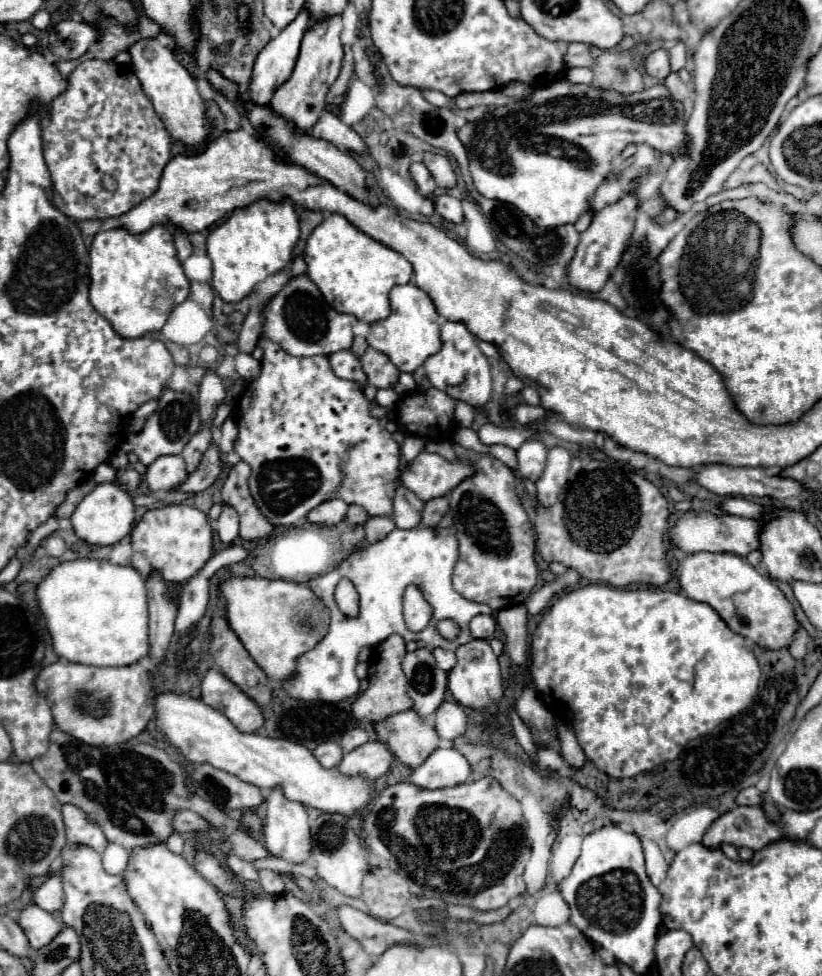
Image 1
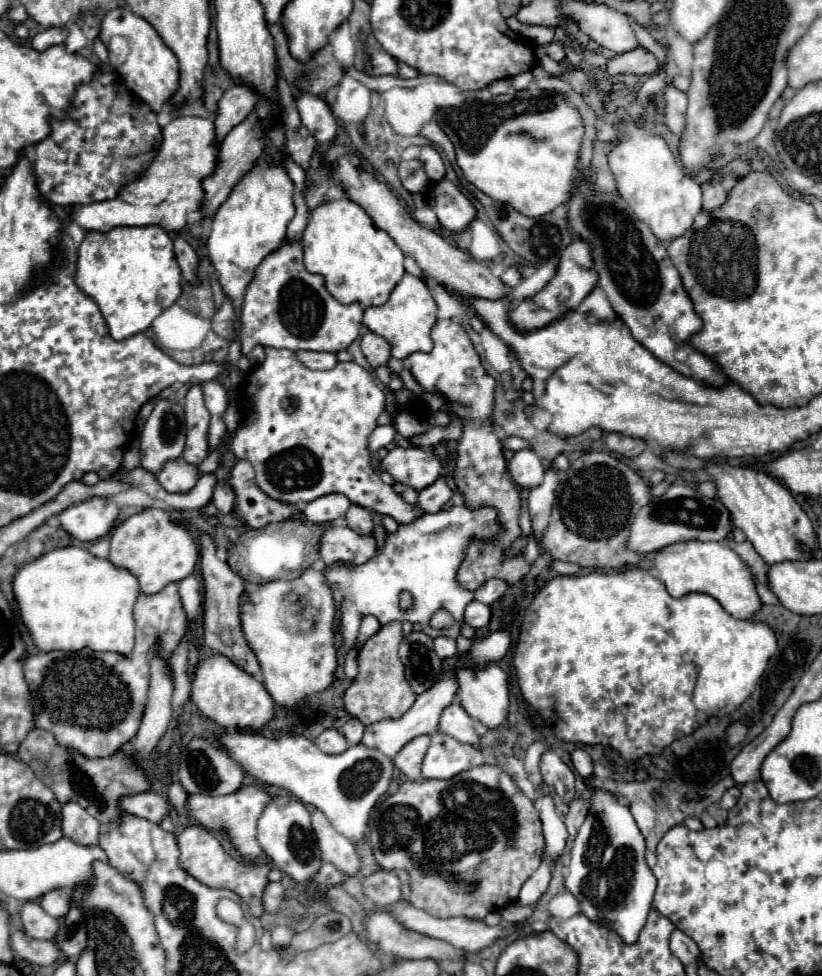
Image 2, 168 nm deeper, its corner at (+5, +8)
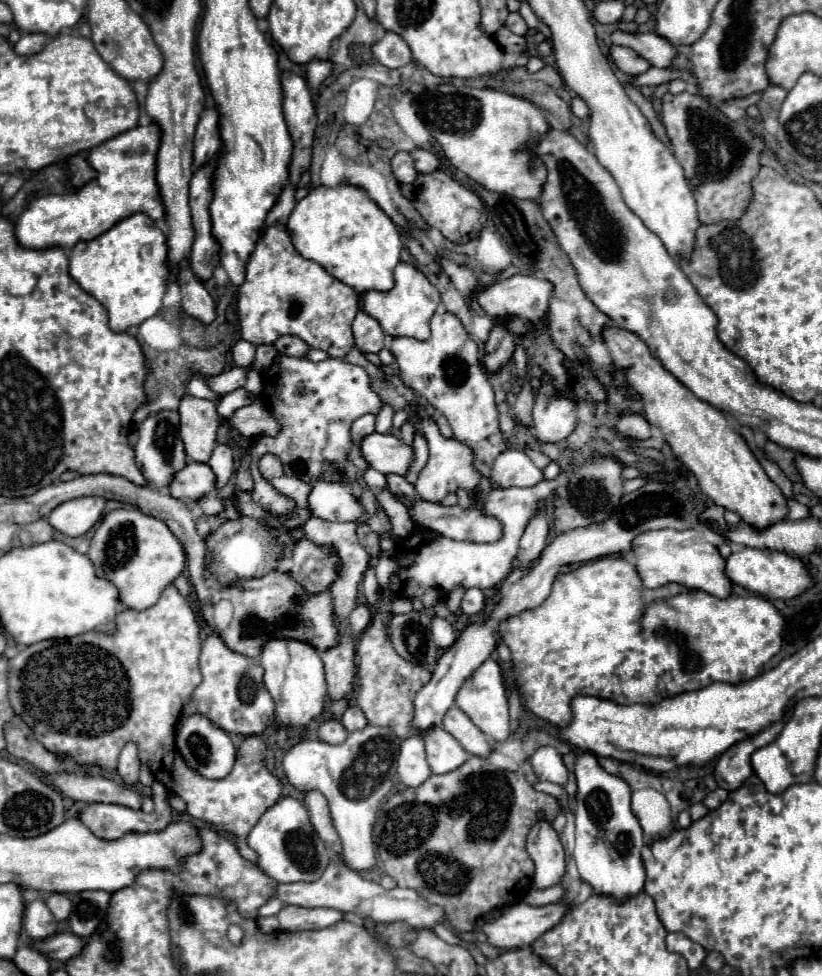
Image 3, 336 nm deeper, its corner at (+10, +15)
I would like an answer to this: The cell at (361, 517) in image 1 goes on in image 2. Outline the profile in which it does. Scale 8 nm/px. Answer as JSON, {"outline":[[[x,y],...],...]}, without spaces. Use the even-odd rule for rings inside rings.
{"outline":[[[351,505],[347,515],[345,515],[345,521],[349,527],[353,527],[357,533],[371,533],[373,531],[373,517],[367,509],[359,507],[359,505]]]}

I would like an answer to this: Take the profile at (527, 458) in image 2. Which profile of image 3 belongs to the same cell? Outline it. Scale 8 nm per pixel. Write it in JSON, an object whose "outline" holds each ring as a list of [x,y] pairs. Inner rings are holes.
{"outline":[[[510,448],[504,450],[492,466],[490,486],[492,488],[510,488],[510,486],[534,486],[542,480],[542,470],[532,464],[526,452]]]}

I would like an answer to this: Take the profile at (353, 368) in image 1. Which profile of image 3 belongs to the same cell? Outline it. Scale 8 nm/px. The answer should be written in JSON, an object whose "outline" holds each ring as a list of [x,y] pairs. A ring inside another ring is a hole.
{"outline":[[[280,336],[274,344],[276,352],[282,356],[296,356],[296,354],[306,354],[308,352],[308,344],[304,340],[300,340],[298,336]]]}

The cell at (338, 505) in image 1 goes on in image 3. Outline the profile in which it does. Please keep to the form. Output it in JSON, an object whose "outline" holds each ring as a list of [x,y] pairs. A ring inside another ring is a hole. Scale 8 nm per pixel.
{"outline":[[[318,480],[310,492],[312,516],[320,516],[332,522],[358,520],[364,514],[362,502],[342,484]]]}

